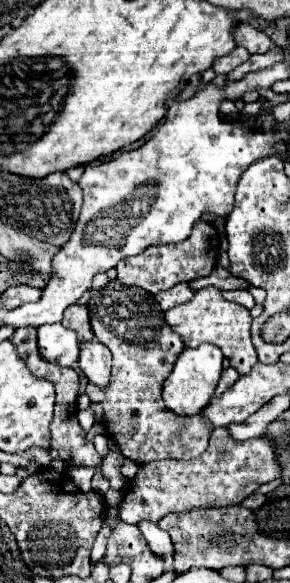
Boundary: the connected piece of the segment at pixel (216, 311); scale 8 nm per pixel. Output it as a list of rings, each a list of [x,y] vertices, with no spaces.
[[[205,288],[193,296],[191,302],[179,304],[177,308],[171,308],[165,312],[167,324],[181,336],[183,344],[187,348],[197,348],[199,344],[213,344],[219,346],[223,356],[231,362],[231,366],[241,374],[249,374],[251,366],[257,362],[257,352],[251,344],[251,314],[247,308],[241,308],[239,304],[227,302],[221,296],[221,290],[217,288]]]

